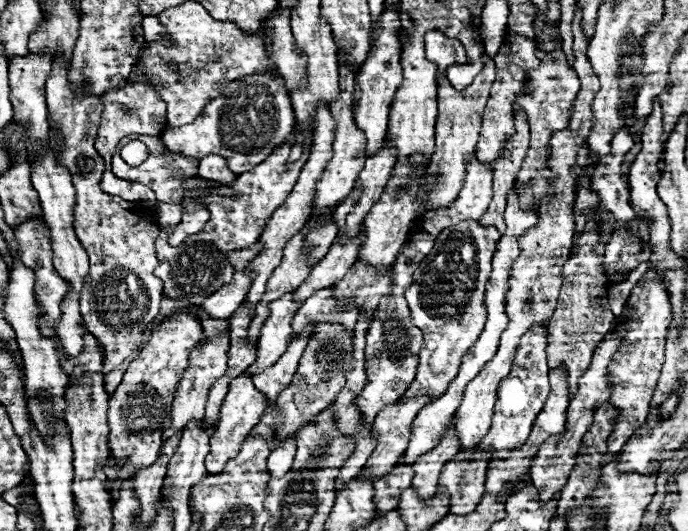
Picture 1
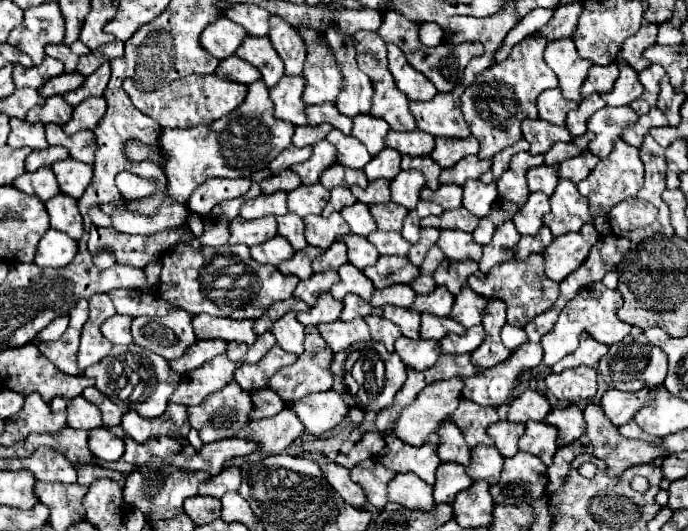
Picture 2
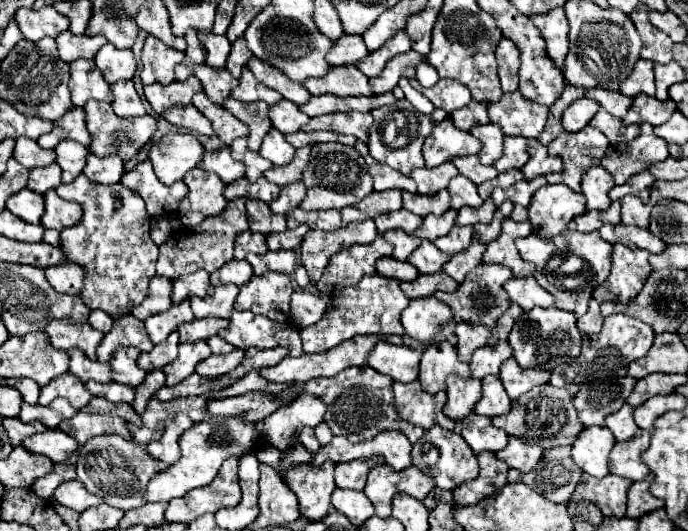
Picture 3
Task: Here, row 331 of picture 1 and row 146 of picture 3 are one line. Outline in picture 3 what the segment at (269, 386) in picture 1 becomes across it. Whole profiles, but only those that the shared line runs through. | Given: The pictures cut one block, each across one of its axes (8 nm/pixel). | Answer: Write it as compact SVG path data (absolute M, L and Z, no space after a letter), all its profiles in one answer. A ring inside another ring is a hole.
M304 146L300 150L296 150L296 156L292 160L292 164L280 168L280 166L274 166L272 170L268 170L264 174L264 178L272 184L278 184L278 186L286 186L286 184L292 184L292 182L298 182L302 180L302 172L308 164L308 156L310 156L310 146Z

